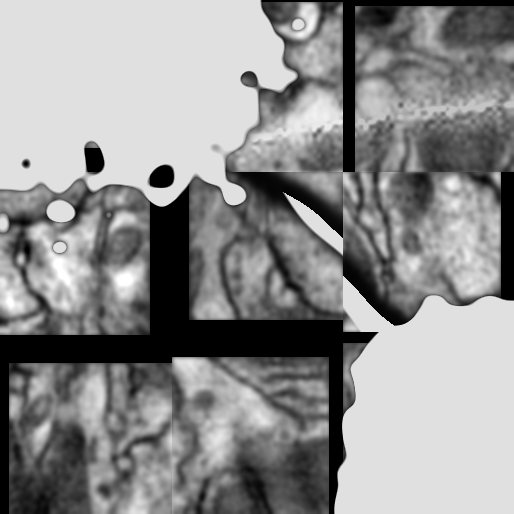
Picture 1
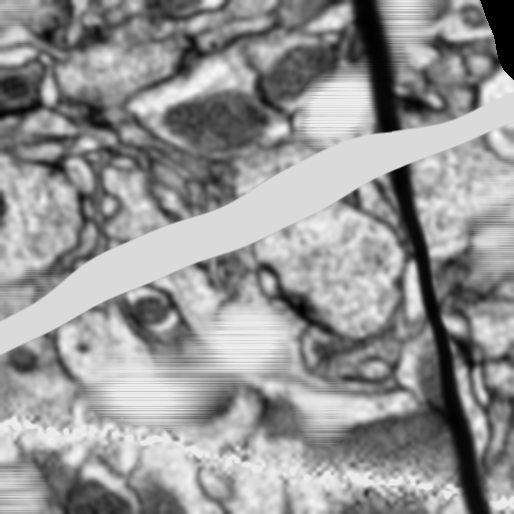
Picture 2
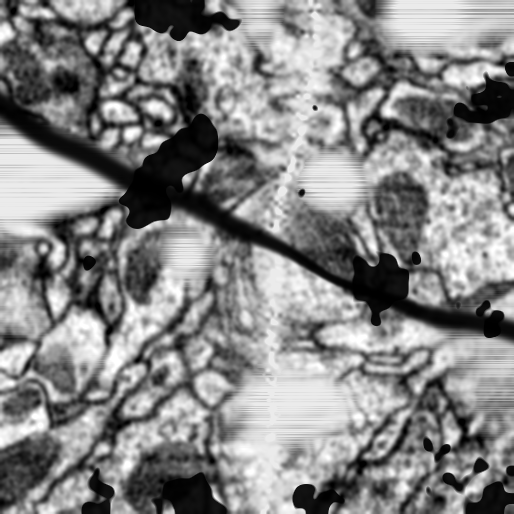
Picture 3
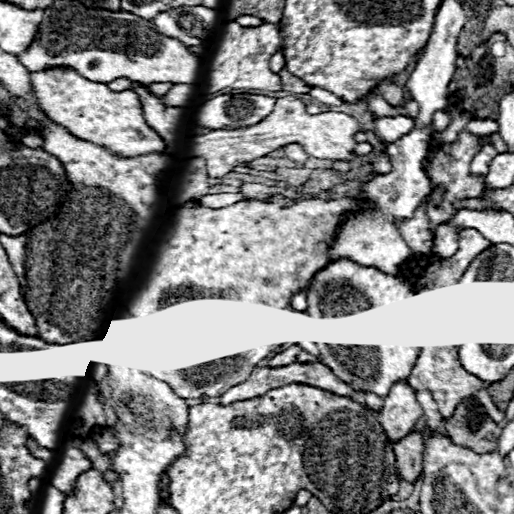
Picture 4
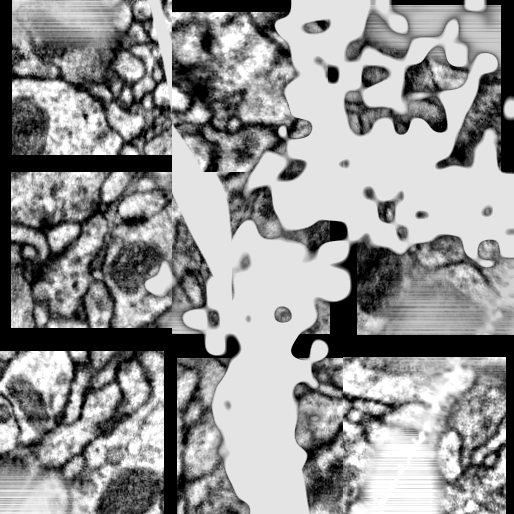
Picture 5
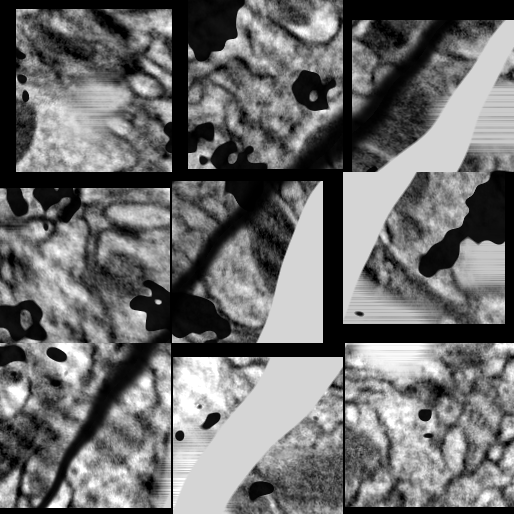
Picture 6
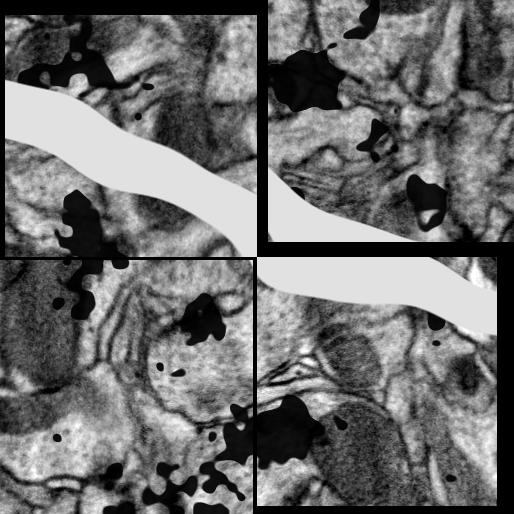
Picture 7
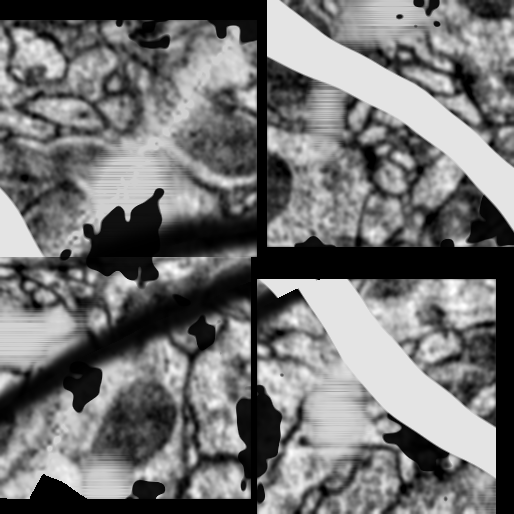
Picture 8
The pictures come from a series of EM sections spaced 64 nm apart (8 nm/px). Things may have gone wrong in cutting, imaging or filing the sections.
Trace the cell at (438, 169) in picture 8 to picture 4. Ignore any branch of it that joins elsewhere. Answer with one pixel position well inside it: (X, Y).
(79, 277)

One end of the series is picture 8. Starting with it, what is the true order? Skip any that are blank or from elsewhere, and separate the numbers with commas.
8, 3, 5, 6, 1, 4, 7, 2

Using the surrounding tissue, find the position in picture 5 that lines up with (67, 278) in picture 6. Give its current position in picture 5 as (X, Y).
(82, 273)

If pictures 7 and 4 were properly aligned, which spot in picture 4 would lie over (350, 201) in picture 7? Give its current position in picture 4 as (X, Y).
(313, 198)

